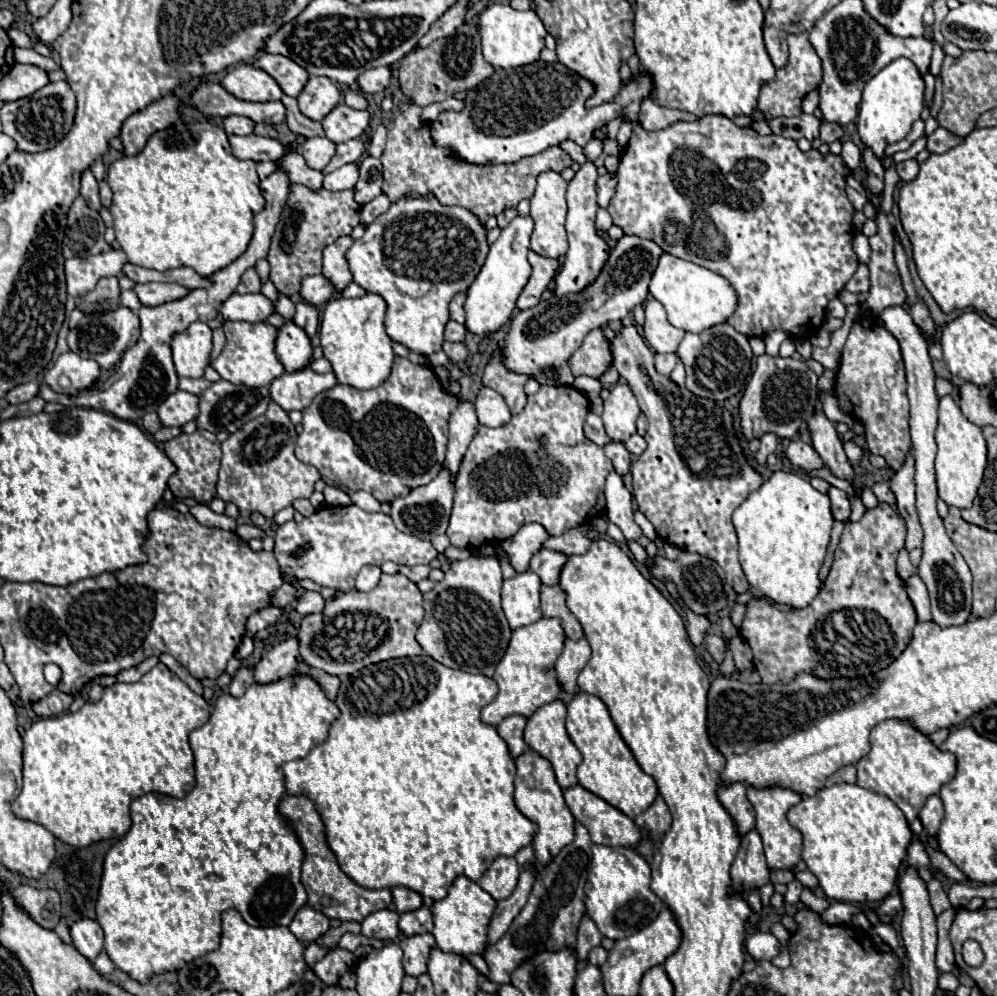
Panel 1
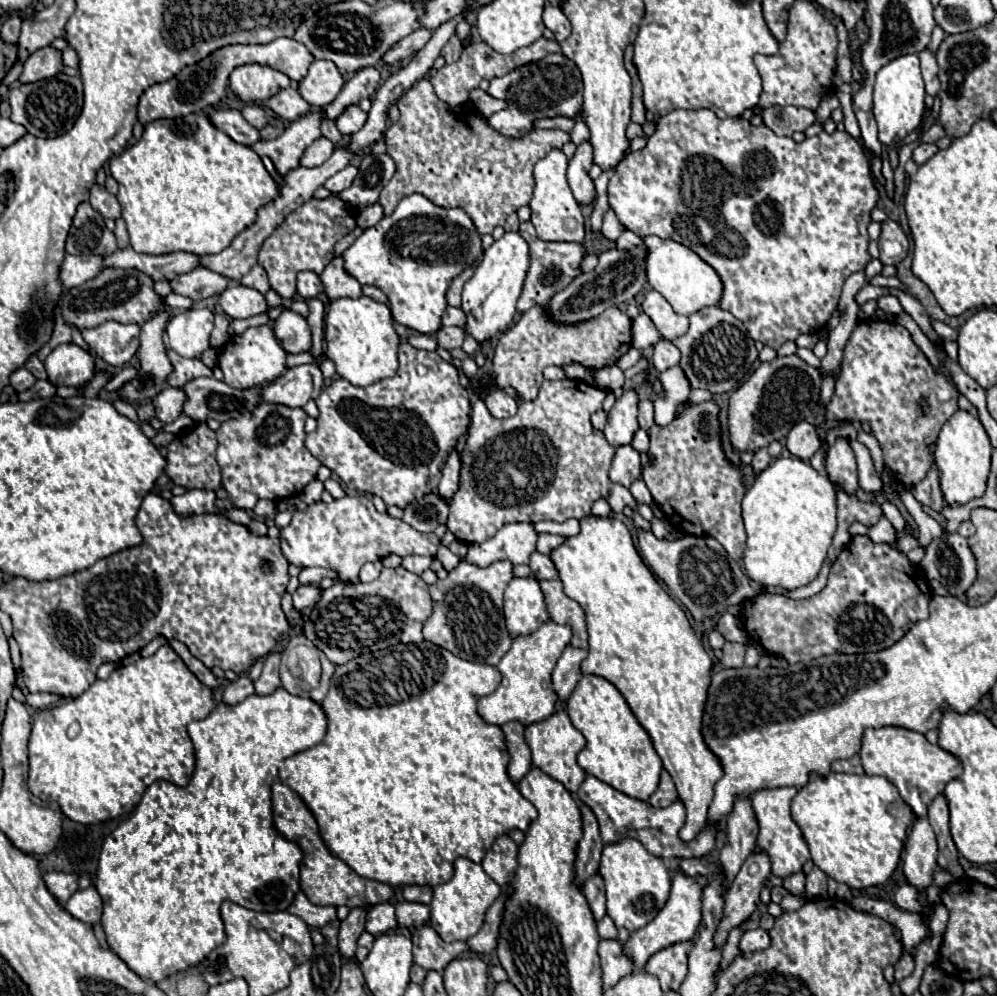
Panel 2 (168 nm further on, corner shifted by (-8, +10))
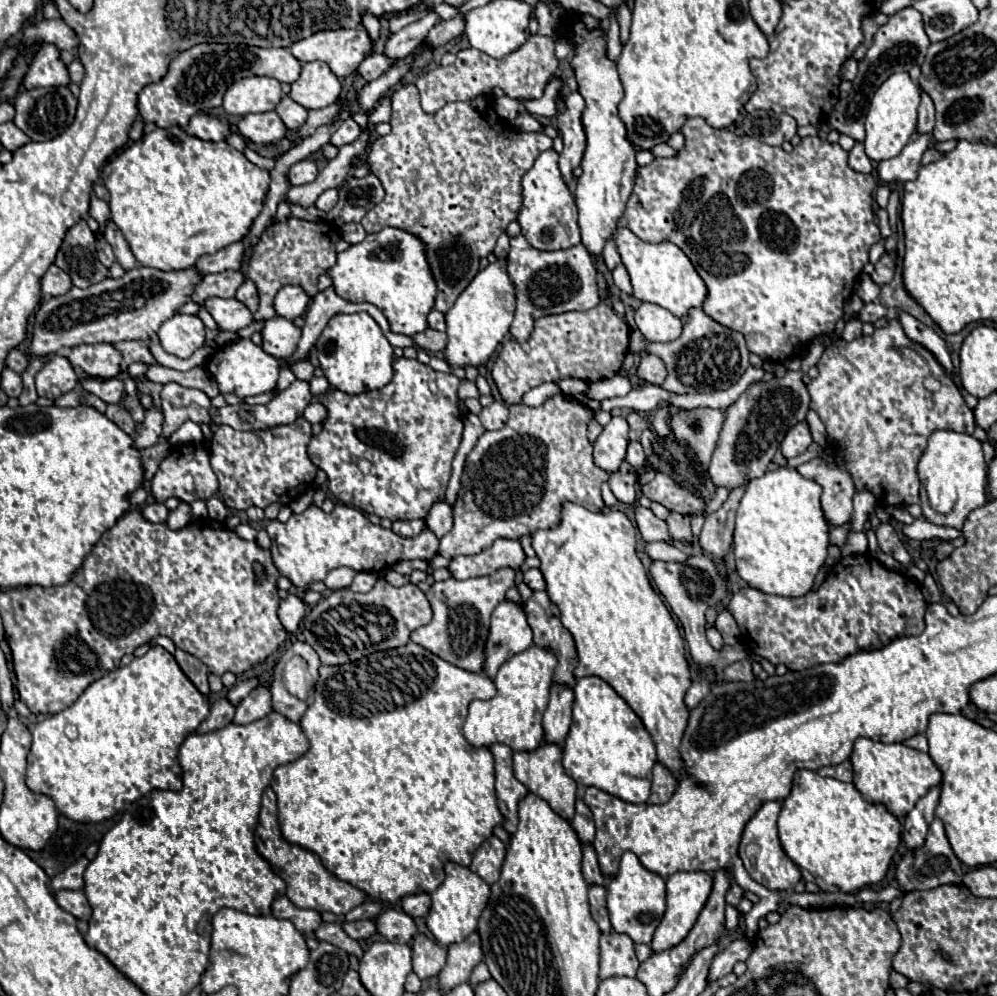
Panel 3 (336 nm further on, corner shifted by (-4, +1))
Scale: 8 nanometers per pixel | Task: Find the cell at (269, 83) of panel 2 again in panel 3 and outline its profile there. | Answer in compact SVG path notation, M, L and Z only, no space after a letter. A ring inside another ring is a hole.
M244 77L224 93L224 111L230 115L248 115L274 111L282 99L280 83L272 77Z

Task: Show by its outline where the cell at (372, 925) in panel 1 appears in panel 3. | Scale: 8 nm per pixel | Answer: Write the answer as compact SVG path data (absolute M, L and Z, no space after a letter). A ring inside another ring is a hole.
M370 919L368 921L356 921L356 923L342 923L342 927L352 939L368 939L368 937L378 933L376 923Z

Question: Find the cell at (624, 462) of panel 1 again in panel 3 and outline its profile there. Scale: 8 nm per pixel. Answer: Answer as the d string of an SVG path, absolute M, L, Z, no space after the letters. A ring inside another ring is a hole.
M624 461L620 465L620 469L610 473L608 485L612 489L612 493L618 497L618 501L626 503L626 505L634 505L636 503L636 487L638 487L638 477L632 471L632 467Z

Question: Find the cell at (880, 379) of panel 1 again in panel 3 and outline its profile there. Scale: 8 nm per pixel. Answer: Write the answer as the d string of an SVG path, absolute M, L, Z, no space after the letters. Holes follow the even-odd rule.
M896 319L882 329L876 329L868 337L858 337L854 341L838 339L830 347L824 349L818 361L818 377L808 383L810 391L810 409L818 413L826 431L830 433L834 447L844 451L848 463L846 469L852 475L852 481L858 491L872 491L878 499L878 505L902 505L908 507L912 503L920 503L920 477L918 477L918 461L926 451L928 437L938 429L952 429L960 433L974 431L974 413L966 407L958 387L952 377L940 369L940 363L924 349L924 357L920 355L920 347L908 341L902 325Z

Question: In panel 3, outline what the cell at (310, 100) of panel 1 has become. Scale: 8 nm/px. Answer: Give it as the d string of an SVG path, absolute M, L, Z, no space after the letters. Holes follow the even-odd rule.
M322 61L302 65L298 81L292 83L290 97L304 109L322 109L338 101L340 81Z

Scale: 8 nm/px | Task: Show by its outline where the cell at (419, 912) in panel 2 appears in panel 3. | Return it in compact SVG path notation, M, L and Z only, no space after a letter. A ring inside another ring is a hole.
M388 909L386 913L382 913L376 919L378 925L378 933L382 937L386 937L388 941L396 941L396 943L410 943L412 937L416 935L416 923L410 915L406 915L404 911L396 911L396 909Z

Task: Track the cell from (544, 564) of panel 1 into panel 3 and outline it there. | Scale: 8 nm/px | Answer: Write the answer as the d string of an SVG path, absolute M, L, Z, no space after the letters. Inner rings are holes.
M528 569L524 573L524 583L530 587L530 589L538 589L538 591L544 591L546 589L546 581L540 573L540 569Z

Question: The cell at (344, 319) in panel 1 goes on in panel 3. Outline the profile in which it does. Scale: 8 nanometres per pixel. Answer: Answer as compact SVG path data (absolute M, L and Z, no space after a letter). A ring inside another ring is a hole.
M364 311L352 315L344 315L344 313L334 315L324 327L314 347L326 379L338 391L358 395L358 393L382 389L384 385L388 385L388 381L392 381L394 375L392 345L384 337L380 325Z

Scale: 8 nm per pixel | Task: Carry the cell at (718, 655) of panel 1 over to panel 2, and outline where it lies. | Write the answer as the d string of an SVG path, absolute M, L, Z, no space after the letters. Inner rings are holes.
M726 642L722 652L724 652L724 656L720 660L722 666L728 666L728 668L742 668L744 666L744 652L746 652L744 644Z

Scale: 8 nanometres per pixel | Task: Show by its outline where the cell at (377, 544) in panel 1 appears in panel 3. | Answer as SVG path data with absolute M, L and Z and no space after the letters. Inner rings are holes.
M336 503L332 513L324 513L320 507L312 505L304 513L292 515L286 523L268 521L266 531L278 549L272 557L274 565L302 591L306 591L312 581L324 581L326 573L336 567L376 573L402 559L432 559L438 553L438 539L430 529L418 537L400 537L392 529L370 523L360 509L344 503Z

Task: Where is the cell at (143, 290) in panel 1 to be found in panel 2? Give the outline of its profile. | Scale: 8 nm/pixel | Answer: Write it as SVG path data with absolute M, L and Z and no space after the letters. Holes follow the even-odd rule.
M200 266L200 268L194 268L192 272L176 276L170 282L170 286L176 294L188 296L188 298L200 302L200 300L206 300L210 296L222 294L230 286L230 278L226 278L218 272L212 272L210 268Z

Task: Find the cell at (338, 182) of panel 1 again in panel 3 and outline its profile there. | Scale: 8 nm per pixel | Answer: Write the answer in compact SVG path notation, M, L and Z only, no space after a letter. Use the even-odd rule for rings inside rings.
M326 189L326 191L318 197L316 207L318 207L320 211L330 211L330 209L336 205L336 201L338 201L338 189Z

